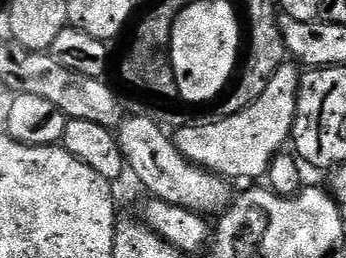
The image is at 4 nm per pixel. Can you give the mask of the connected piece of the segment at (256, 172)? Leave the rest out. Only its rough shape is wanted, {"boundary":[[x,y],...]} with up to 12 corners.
{"boundary":[[302,71],[259,100],[171,141],[226,180],[264,179],[290,141]]}

